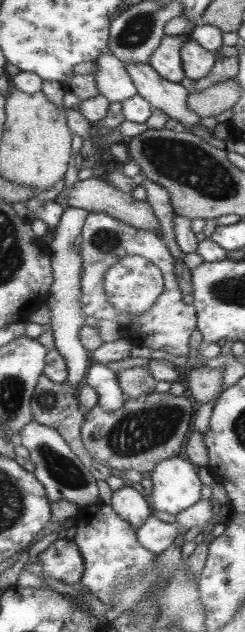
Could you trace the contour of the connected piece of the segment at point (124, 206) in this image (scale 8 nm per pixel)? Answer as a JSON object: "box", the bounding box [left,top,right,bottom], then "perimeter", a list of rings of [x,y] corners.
{"box":[64,175,162,238],"perimeter":[[[98,175],[73,183],[69,193],[67,193],[64,208],[67,208],[67,206],[69,208],[83,209],[88,213],[93,211],[108,214],[110,217],[135,227],[135,229],[149,229],[157,237],[162,238],[161,226],[159,226],[152,208],[145,201],[133,199],[131,192],[119,191]]]}

